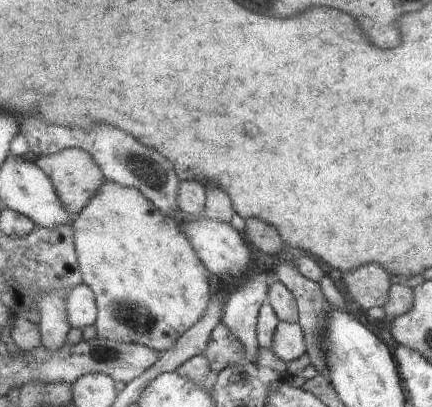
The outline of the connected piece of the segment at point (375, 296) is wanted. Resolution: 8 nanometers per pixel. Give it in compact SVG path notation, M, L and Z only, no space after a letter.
M366 264L358 269L343 272L341 275L354 303L366 311L370 307L382 307L388 301L388 290L391 286L388 274L380 265Z

